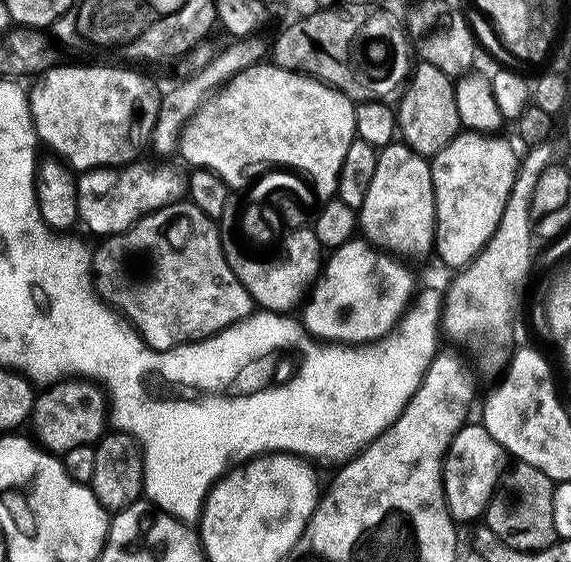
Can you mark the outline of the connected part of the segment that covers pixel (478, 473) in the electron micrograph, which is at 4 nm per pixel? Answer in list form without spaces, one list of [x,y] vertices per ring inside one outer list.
[[[465,425],[457,432],[448,446],[448,454],[444,456],[442,464],[444,500],[448,502],[448,512],[452,514],[453,520],[461,524],[468,523],[471,519],[479,520],[487,511],[505,466],[504,459],[506,460],[504,448],[498,445],[498,441],[494,441],[494,437],[490,437],[486,428],[483,425],[472,426]]]

